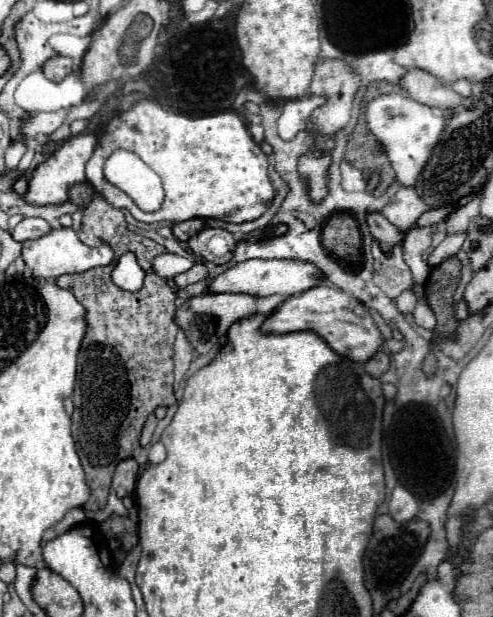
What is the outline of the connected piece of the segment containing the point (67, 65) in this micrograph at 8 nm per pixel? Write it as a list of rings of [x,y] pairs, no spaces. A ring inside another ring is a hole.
[[[67,56],[49,58],[49,60],[43,64],[43,74],[45,74],[45,78],[47,78],[47,80],[53,80],[53,82],[61,82],[61,80],[67,78],[71,72],[73,72],[73,60],[67,58]]]

